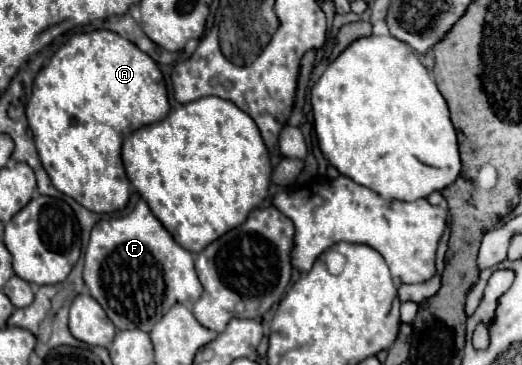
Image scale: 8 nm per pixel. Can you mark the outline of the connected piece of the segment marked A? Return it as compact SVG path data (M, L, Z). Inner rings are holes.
M109 30L73 34L55 52L49 66L37 74L33 82L33 94L25 110L41 164L49 174L53 186L91 212L115 212L127 206L129 180L121 162L123 138L133 132L131 124L135 124L137 130L141 126L163 120L167 112L167 88L159 66L133 42Z

